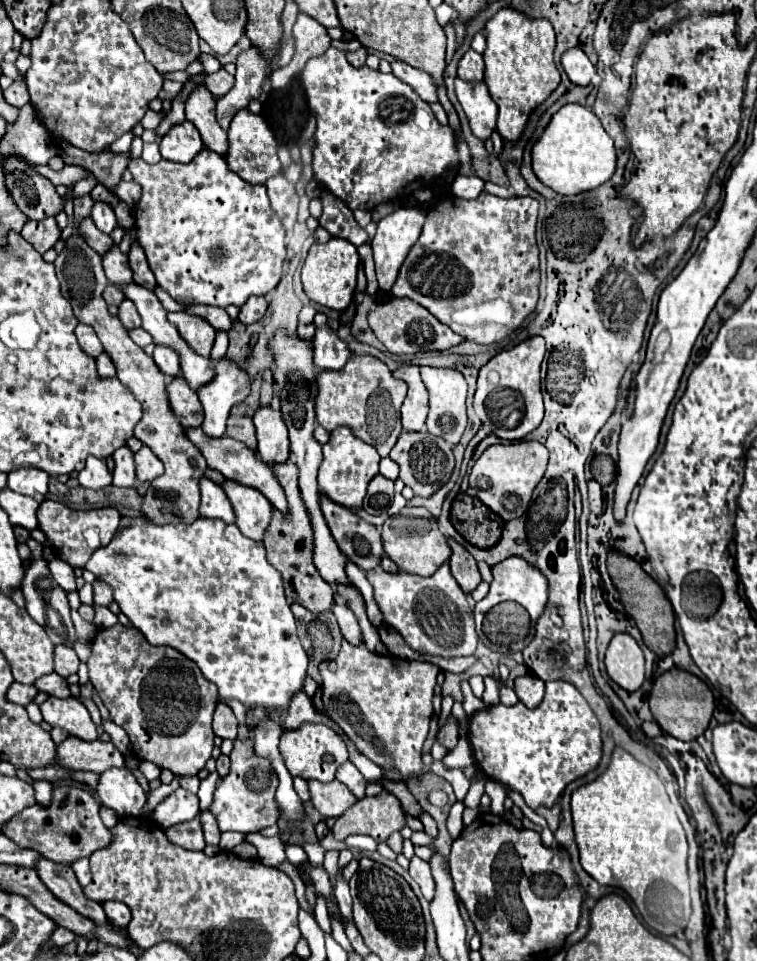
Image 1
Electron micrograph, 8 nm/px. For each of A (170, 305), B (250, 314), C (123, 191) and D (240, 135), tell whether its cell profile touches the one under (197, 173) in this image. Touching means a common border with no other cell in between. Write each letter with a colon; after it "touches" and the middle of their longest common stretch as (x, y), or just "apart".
A: touches (170, 295)
B: touches (253, 295)
C: touches (141, 191)
D: touches (239, 175)

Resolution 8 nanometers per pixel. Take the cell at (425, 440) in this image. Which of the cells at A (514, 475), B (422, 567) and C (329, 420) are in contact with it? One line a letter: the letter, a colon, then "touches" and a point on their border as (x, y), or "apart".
A: apart
B: apart
C: touches (394, 443)

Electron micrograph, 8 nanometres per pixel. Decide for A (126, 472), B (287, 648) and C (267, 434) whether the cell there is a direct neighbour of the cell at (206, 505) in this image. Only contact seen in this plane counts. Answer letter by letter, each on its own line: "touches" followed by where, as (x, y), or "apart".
A: apart
B: touches (218, 518)
C: apart

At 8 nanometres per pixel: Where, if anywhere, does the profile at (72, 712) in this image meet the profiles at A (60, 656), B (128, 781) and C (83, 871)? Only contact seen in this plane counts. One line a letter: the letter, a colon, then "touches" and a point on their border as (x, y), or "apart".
A: apart
B: apart
C: apart

